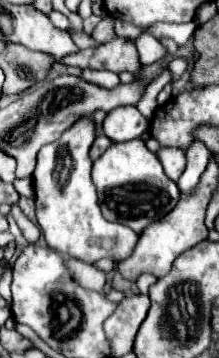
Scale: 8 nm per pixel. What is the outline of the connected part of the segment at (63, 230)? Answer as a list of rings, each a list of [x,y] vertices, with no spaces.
[[[84,119],[64,131],[58,141],[48,143],[38,151],[34,171],[36,219],[50,249],[86,263],[94,263],[104,257],[120,263],[132,255],[138,235],[120,223],[106,221],[100,213],[96,187],[90,179],[92,159],[88,157],[94,139],[94,123],[92,119]]]

